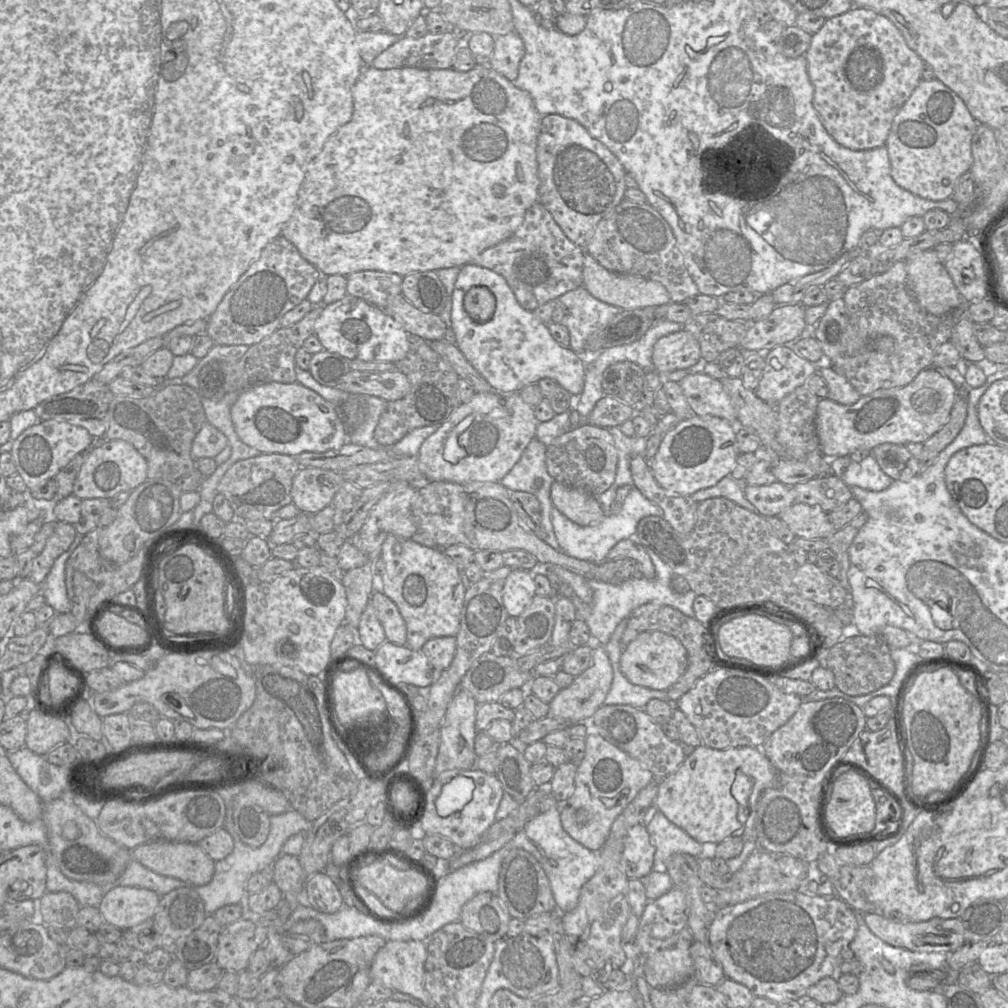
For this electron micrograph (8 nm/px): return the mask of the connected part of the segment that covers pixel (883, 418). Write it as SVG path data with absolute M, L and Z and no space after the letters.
M936 368L921 371L906 386L879 389L861 398L853 405L842 405L821 398L817 405L815 427L819 450L827 458L849 456L856 450L872 450L883 443L905 445L924 443L948 421L956 386Z

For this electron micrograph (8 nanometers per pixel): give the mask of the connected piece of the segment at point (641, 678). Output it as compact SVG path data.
M661 631L640 633L620 657L620 670L629 682L654 690L667 690L676 683L687 668L687 651L674 636Z

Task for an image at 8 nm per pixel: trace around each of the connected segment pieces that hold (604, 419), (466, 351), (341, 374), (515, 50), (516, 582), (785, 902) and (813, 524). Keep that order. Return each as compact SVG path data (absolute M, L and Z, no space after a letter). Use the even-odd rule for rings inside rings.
M604 395L588 415L587 422L603 428L618 427L634 415L633 407L612 396Z
M472 263L460 268L452 292L452 329L456 345L473 368L499 394L519 393L525 386L535 384L542 378L551 378L573 396L578 396L584 388L585 362L570 347L563 347L551 336L548 325L541 322L532 311L524 309L517 301L507 281L500 274ZM473 286L487 287L495 297L493 316L486 322L474 321L463 306L466 292Z
M325 349L312 355L309 372L321 385L338 388L344 377L351 371L350 361L338 353Z
M516 31L496 36L489 66L514 82L518 76L519 64L525 54L523 40Z
M512 569L507 576L502 601L510 617L517 618L535 596L534 574L531 571Z
M796 890L784 893L769 893L742 903L719 908L714 914L714 918L710 923L708 940L714 955L722 964L726 978L743 984L753 993L755 997L764 997L777 1004L780 1004L789 1000L803 1000L807 997L808 989L812 985L816 984L819 980L828 976L837 976L838 969L843 962L841 951L844 947L848 947L853 941L857 929L858 923L854 909L852 909L838 896L822 897L818 895L810 895L805 891Z
M795 502L782 511L778 517L796 537L827 540L835 532L828 513L819 507L812 507L802 502Z

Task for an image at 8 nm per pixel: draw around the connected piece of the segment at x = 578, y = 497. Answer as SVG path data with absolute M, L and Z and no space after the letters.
M554 481L551 485L550 497L555 508L580 526L597 525L604 518L596 497L582 489Z

